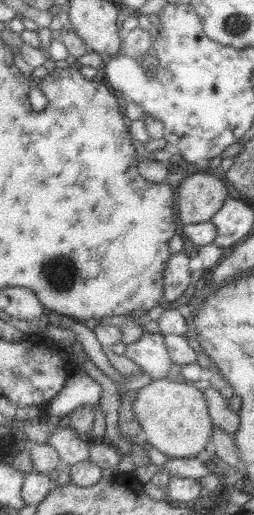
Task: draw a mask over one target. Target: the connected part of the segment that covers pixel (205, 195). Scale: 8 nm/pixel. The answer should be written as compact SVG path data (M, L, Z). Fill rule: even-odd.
M197 173L182 180L177 193L177 213L184 225L210 222L228 199L227 188L215 175Z

